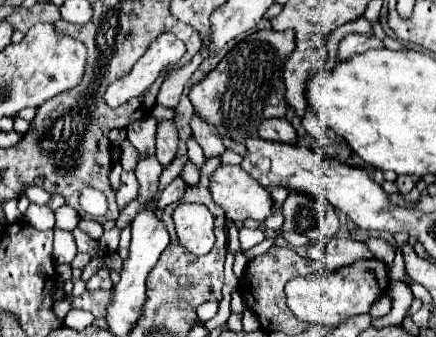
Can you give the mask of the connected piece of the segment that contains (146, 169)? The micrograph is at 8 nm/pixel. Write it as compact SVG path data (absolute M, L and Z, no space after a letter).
M144 159L138 163L136 167L136 175L138 175L138 181L140 181L140 197L142 197L142 203L148 203L150 197L156 193L158 189L158 177L162 173L162 165L158 159Z

